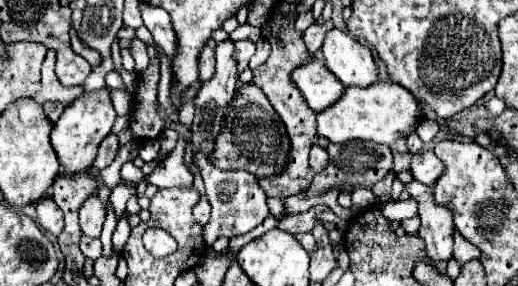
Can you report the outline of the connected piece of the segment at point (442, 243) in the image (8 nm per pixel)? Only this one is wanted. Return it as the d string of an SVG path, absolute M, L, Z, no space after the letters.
M412 180L404 188L418 202L418 216L422 220L418 236L424 240L426 256L432 262L440 262L440 260L448 262L452 258L452 244L454 244L452 212L448 212L448 208L438 208L430 186Z

